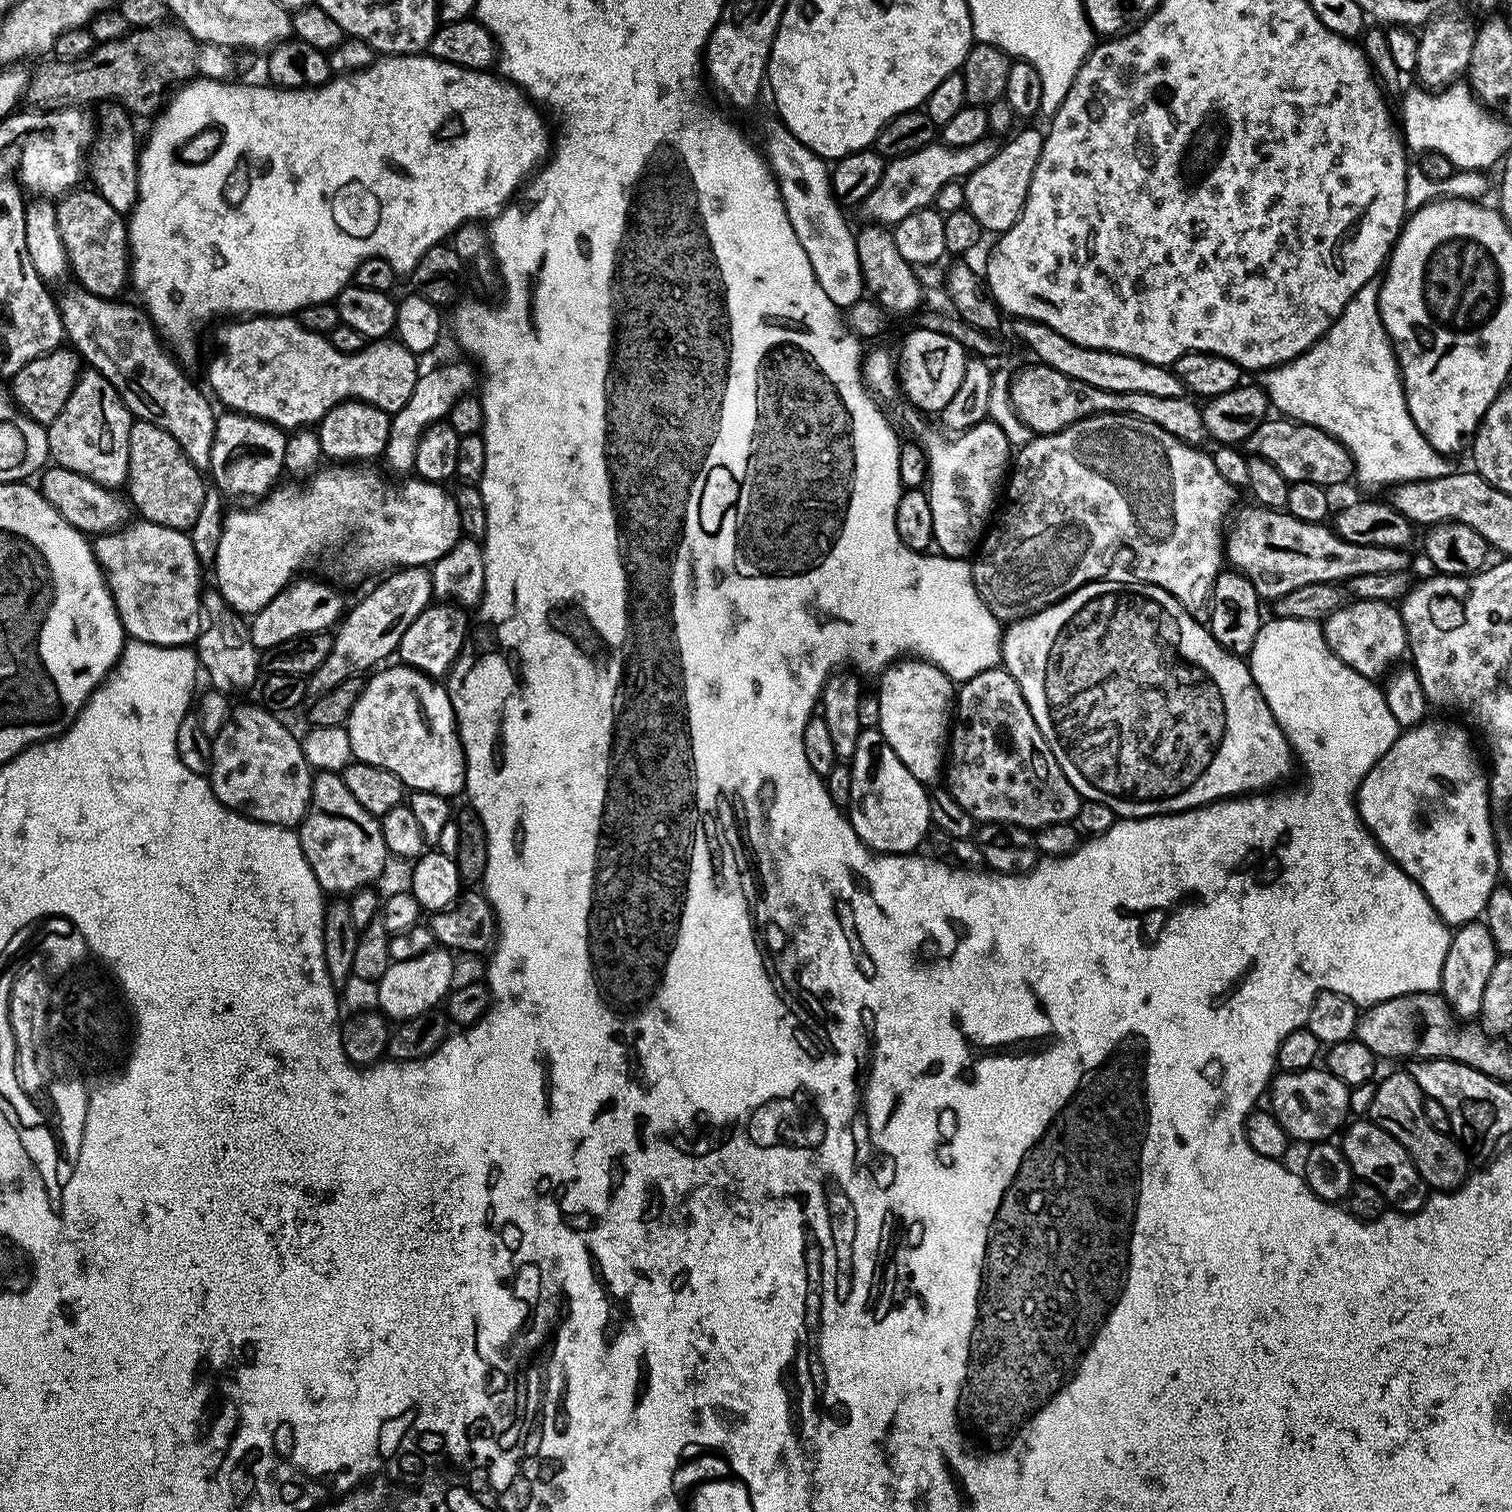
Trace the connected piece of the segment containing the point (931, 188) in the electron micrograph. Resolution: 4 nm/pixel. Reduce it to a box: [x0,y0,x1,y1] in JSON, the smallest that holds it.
[858,138,1001,226]

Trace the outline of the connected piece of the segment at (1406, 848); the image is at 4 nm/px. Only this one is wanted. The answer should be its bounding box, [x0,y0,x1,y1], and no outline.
[1358,718,1500,926]

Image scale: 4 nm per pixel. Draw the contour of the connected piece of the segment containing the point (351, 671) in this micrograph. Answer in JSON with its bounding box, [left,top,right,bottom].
[307,567,433,698]

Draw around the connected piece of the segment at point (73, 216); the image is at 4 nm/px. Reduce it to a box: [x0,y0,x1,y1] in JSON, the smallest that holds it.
[55,186,130,300]

